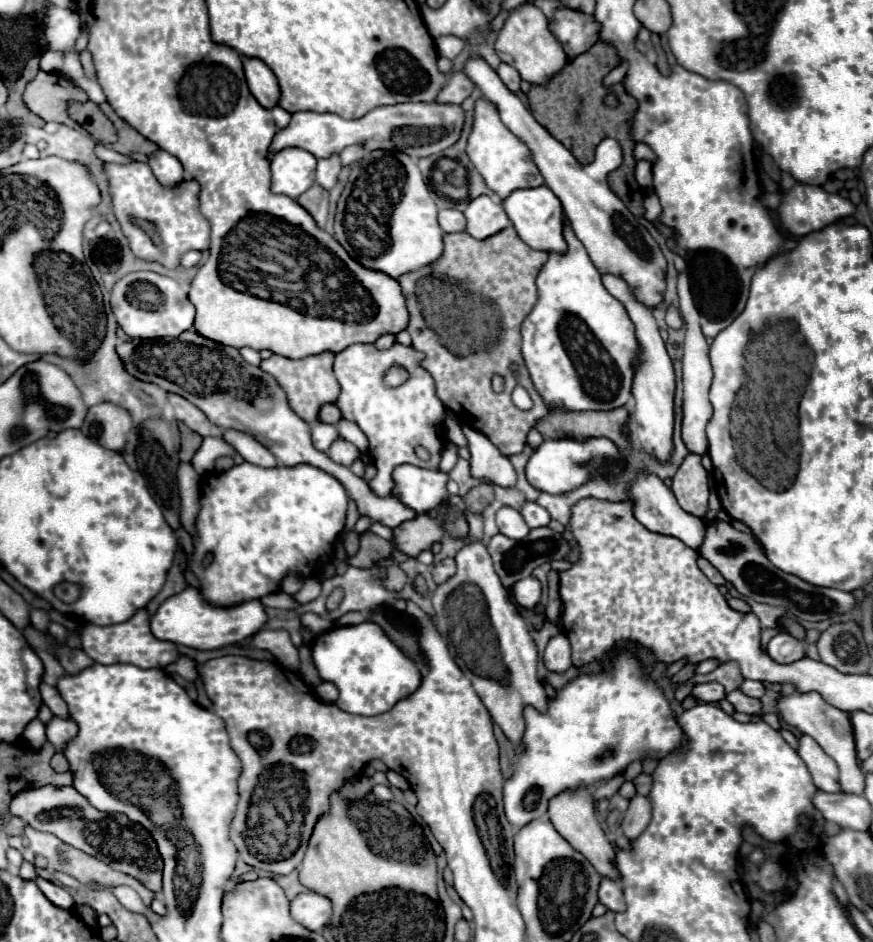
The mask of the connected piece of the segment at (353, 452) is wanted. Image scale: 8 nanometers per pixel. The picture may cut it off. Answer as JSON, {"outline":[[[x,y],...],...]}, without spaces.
{"outline":[[[336,439],[336,441],[330,445],[326,454],[334,463],[340,463],[340,465],[346,465],[346,467],[350,467],[352,461],[360,457],[360,451],[358,451],[352,443],[348,443],[348,441],[344,441],[344,439]]]}

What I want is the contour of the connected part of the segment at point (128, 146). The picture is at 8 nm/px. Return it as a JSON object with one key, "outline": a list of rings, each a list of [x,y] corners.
{"outline":[[[106,105],[106,115],[110,117],[110,121],[114,123],[116,131],[118,131],[118,141],[114,143],[114,151],[124,153],[124,155],[132,155],[132,153],[144,153],[144,155],[152,155],[152,151],[158,151],[160,147],[152,141],[148,141],[146,137],[142,137],[134,127],[130,127],[124,119],[120,119],[114,109],[110,105]]]}

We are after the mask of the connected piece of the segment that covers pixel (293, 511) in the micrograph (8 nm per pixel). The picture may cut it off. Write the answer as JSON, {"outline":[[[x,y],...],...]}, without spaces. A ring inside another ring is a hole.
{"outline":[[[244,461],[242,465],[234,465],[224,473],[204,475],[196,533],[192,535],[194,553],[190,561],[190,569],[200,583],[202,599],[216,607],[232,607],[276,593],[282,579],[290,573],[302,579],[312,577],[314,571],[318,573],[318,569],[304,569],[304,565],[316,563],[318,559],[328,559],[332,555],[334,543],[344,529],[346,509],[348,495],[342,483],[312,465],[264,469]],[[206,553],[212,553],[214,557],[208,567],[202,565]]]}

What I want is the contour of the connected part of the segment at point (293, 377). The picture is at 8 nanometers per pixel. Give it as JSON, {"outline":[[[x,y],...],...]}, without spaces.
{"outline":[[[320,353],[320,355],[312,355],[312,357],[306,357],[306,359],[298,359],[298,361],[282,357],[282,355],[272,355],[270,359],[264,359],[260,363],[260,367],[266,373],[276,377],[276,381],[284,387],[284,391],[288,395],[290,407],[304,421],[316,421],[320,407],[324,403],[334,403],[338,399],[338,395],[340,395],[340,385],[338,385],[336,377],[334,377],[332,361],[334,361],[332,353]]]}

